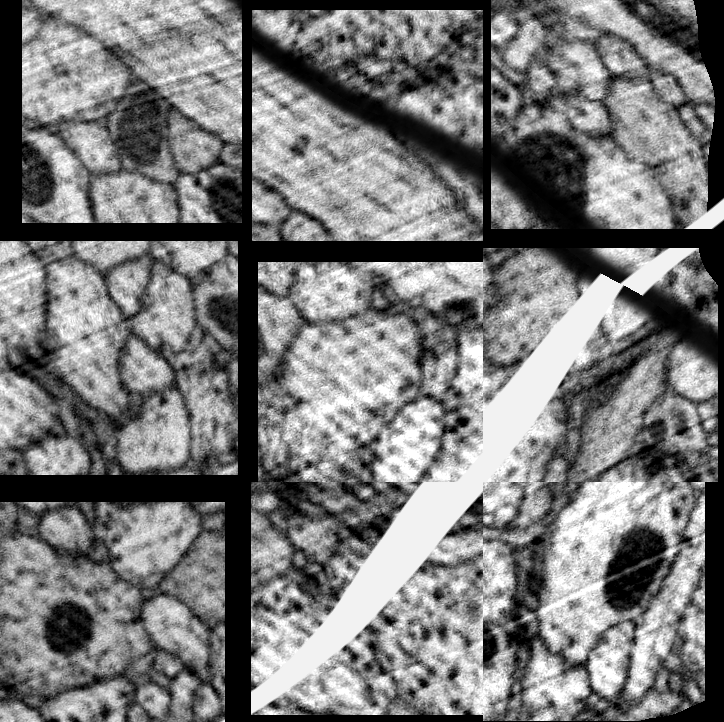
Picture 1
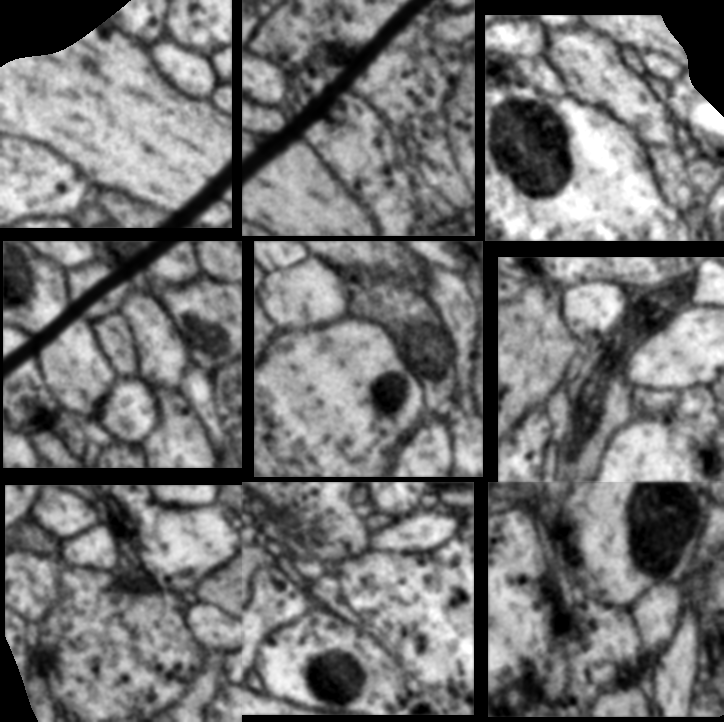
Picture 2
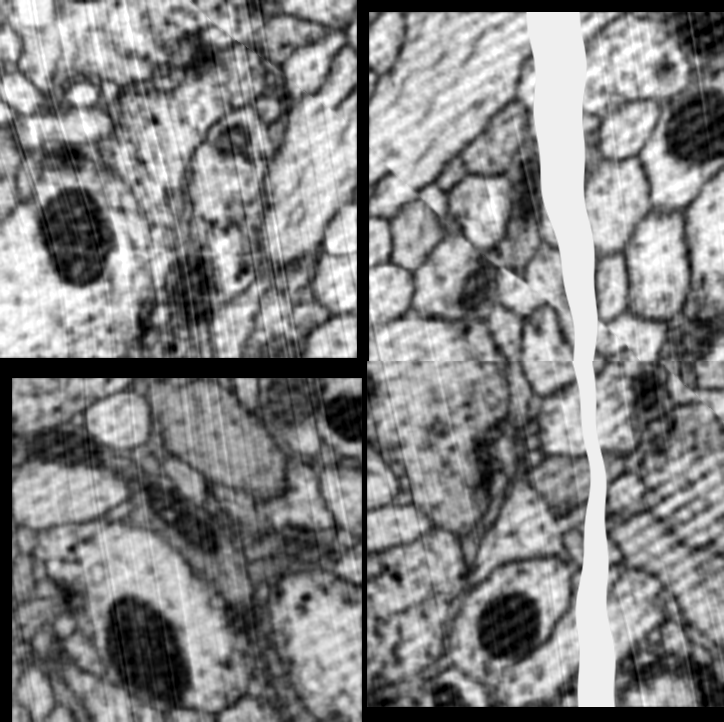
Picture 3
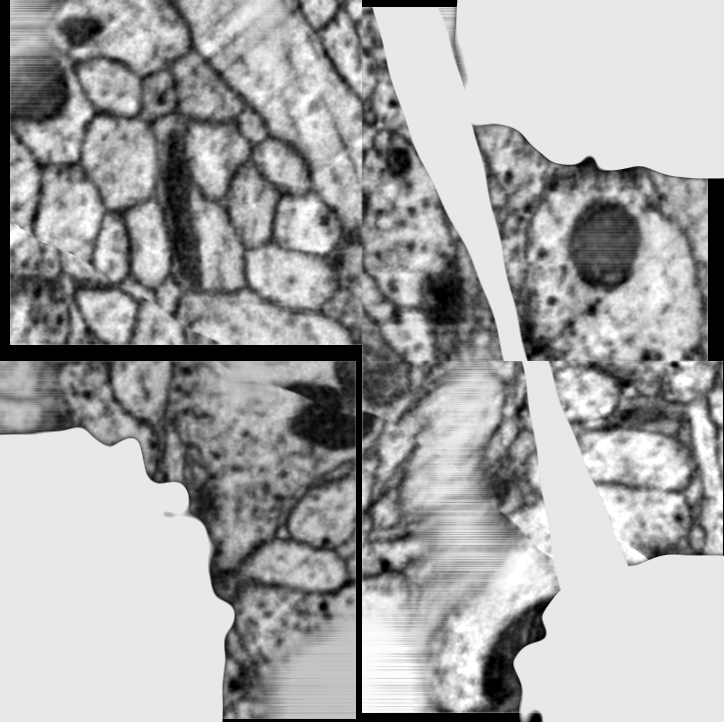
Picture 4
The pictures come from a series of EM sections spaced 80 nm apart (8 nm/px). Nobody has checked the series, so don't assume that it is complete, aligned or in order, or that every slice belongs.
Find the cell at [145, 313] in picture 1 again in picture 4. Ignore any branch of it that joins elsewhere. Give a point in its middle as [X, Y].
[151, 262]

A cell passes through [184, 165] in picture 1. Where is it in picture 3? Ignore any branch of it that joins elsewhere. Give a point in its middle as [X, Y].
[488, 155]

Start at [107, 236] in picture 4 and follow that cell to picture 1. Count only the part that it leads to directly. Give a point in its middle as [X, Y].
[127, 283]

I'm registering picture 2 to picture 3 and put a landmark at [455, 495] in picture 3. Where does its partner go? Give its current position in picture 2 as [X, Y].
[322, 540]

